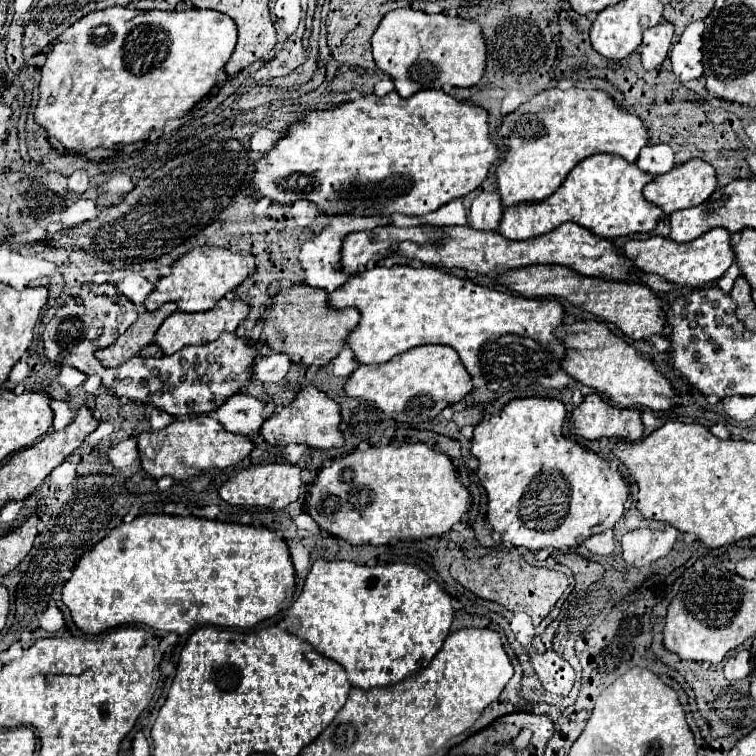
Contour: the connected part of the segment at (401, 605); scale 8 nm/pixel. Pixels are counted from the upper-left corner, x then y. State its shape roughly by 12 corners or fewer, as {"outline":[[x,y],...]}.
{"outline":[[317,559],[287,631],[353,687],[421,673],[451,597],[407,563]]}

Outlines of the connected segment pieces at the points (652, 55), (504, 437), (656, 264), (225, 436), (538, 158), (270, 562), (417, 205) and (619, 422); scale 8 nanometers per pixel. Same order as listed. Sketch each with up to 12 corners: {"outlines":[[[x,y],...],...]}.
{"outlines":[[[669,21],[647,29],[641,43],[645,69],[659,67],[673,45]],[[513,399],[471,453],[503,543],[571,549],[629,485],[563,437],[565,405]],[[729,231],[689,243],[629,239],[637,269],[681,287],[717,281],[735,261]],[[175,419],[137,435],[141,467],[193,479],[251,453],[217,419]],[[597,89],[505,115],[505,207],[547,199],[583,159],[635,163],[643,121]],[[139,515],[63,587],[83,633],[253,627],[295,569],[267,527]],[[363,95],[255,163],[253,195],[425,215],[499,159],[489,113]],[[597,393],[571,415],[585,439],[643,435],[639,409],[617,409]]]}

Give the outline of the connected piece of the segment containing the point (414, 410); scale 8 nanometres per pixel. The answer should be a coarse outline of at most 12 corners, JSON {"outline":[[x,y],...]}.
{"outline":[[415,347],[359,365],[349,397],[409,425],[461,401],[457,351]]}

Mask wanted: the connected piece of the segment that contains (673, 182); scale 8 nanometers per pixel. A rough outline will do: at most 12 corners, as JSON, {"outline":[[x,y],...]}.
{"outline":[[691,159],[645,185],[643,195],[671,215],[701,205],[715,169]]}

